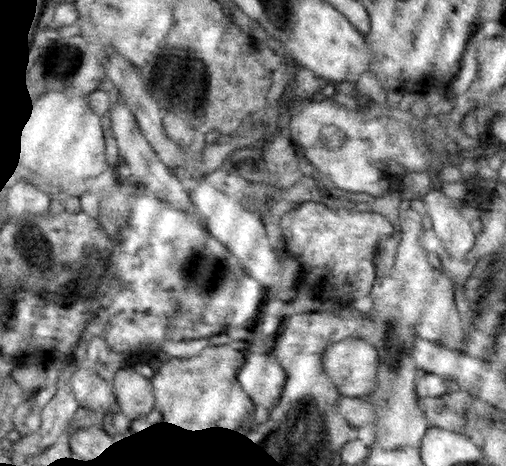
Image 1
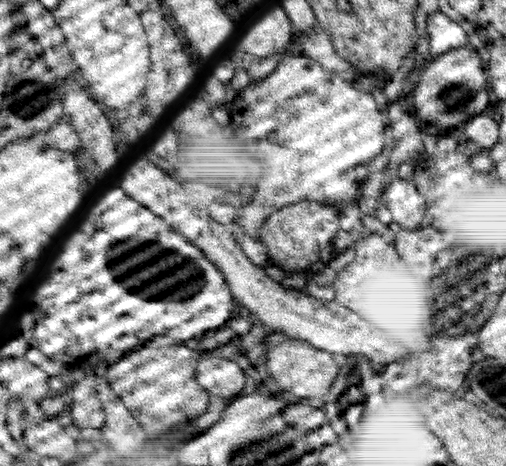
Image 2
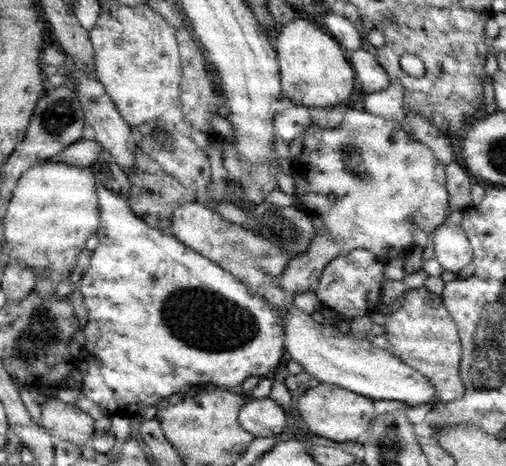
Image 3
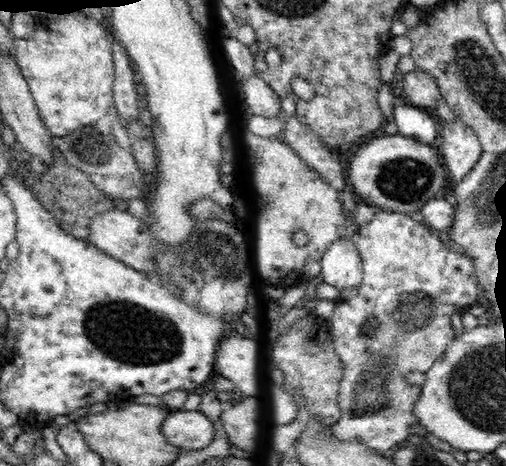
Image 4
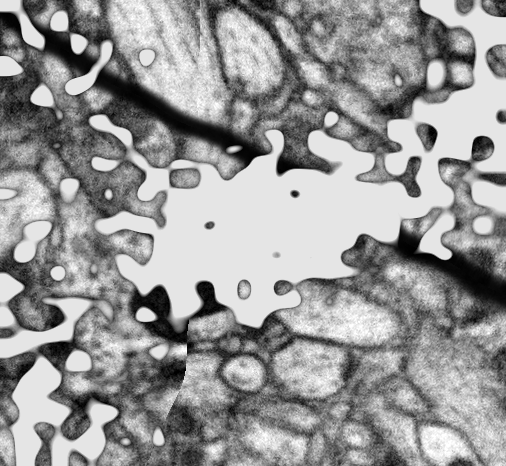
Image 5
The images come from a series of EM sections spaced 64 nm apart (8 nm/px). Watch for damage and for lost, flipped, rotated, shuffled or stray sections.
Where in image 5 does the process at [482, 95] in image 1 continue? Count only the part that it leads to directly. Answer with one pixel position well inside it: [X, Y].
[464, 74]

